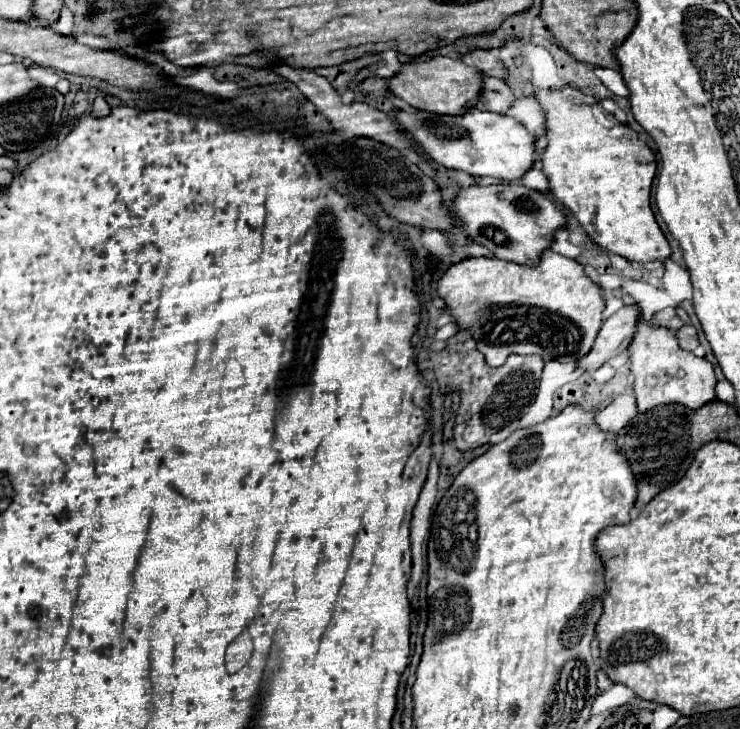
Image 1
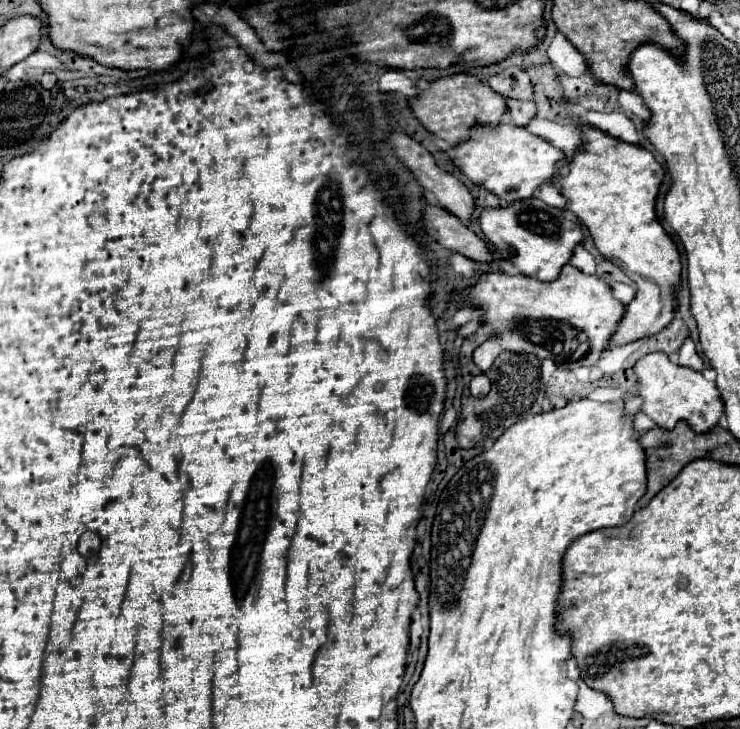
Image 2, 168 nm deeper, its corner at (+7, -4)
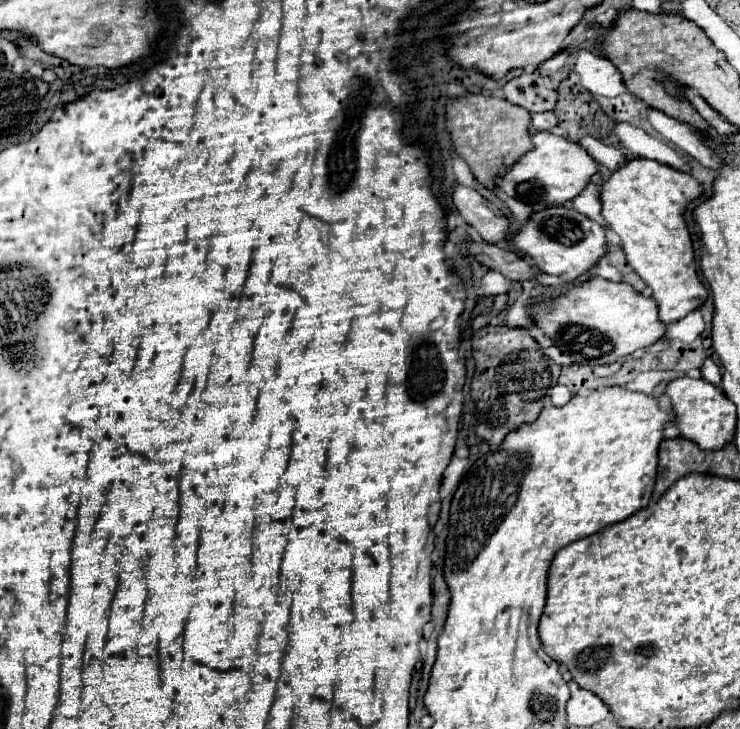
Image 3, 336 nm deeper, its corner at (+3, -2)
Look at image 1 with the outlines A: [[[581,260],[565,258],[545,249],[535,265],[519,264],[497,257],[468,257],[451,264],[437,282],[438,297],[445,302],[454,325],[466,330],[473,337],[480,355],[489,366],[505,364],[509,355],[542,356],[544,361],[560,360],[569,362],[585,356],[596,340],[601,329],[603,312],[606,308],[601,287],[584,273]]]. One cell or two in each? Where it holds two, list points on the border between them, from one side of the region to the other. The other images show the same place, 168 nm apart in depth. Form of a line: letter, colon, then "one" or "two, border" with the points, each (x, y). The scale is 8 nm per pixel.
A: one

